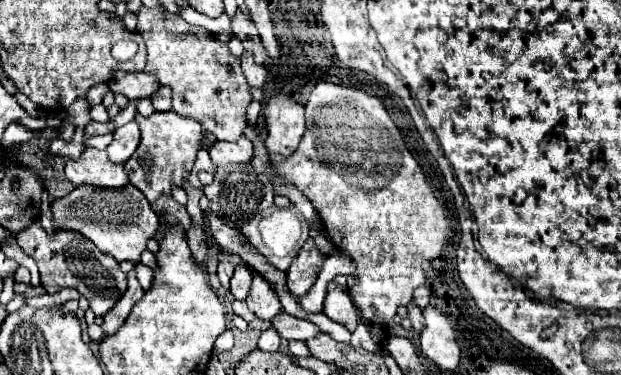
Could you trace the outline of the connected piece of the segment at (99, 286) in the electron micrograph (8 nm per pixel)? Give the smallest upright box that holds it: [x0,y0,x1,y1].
[16,221,126,317]

